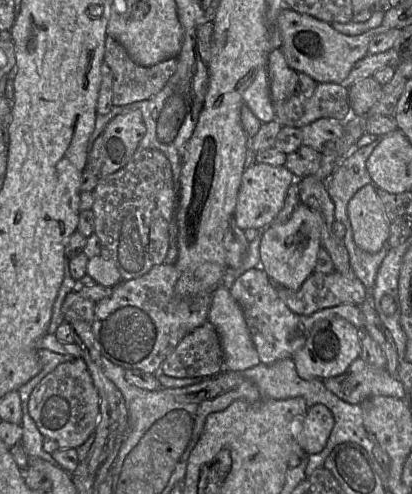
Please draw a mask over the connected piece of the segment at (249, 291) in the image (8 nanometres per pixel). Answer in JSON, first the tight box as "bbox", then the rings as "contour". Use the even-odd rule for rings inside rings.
{"bbox":[229,267,365,364],"contour":[[[261,267],[252,268],[236,277],[229,284],[231,296],[241,307],[252,341],[258,352],[260,362],[272,364],[276,361],[291,358],[304,345],[313,325],[323,319],[342,317],[364,330],[365,319],[360,306],[341,304],[325,308],[311,315],[299,315],[291,311],[279,297],[275,283]]]}

